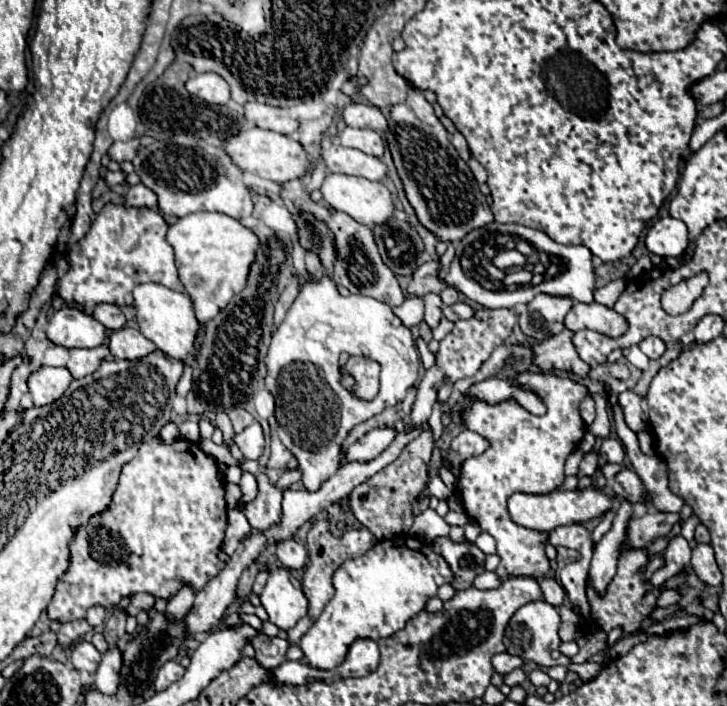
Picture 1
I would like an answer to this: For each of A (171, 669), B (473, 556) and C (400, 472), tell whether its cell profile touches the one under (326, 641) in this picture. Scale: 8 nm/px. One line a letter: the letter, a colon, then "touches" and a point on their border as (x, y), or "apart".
A: apart
B: touches (445, 560)
C: touches (394, 538)

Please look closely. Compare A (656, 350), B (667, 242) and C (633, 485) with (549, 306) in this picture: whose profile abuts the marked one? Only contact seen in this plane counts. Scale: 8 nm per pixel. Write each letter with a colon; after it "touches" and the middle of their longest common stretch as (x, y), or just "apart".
A: apart
B: apart
C: apart

